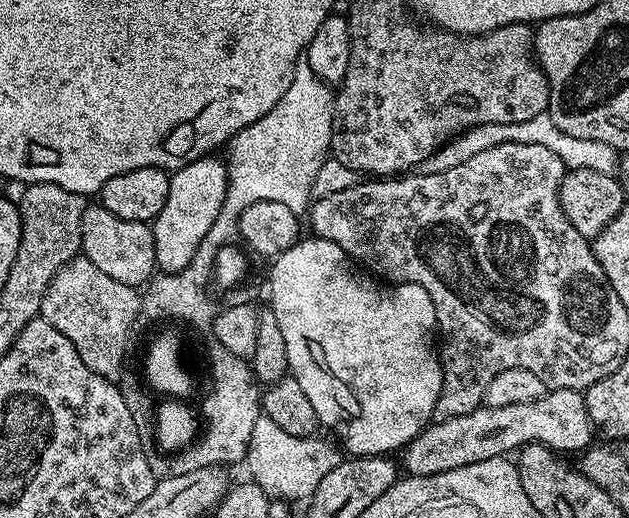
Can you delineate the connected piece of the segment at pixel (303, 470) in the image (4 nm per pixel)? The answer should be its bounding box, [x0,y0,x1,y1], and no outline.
[246,417,342,501]

